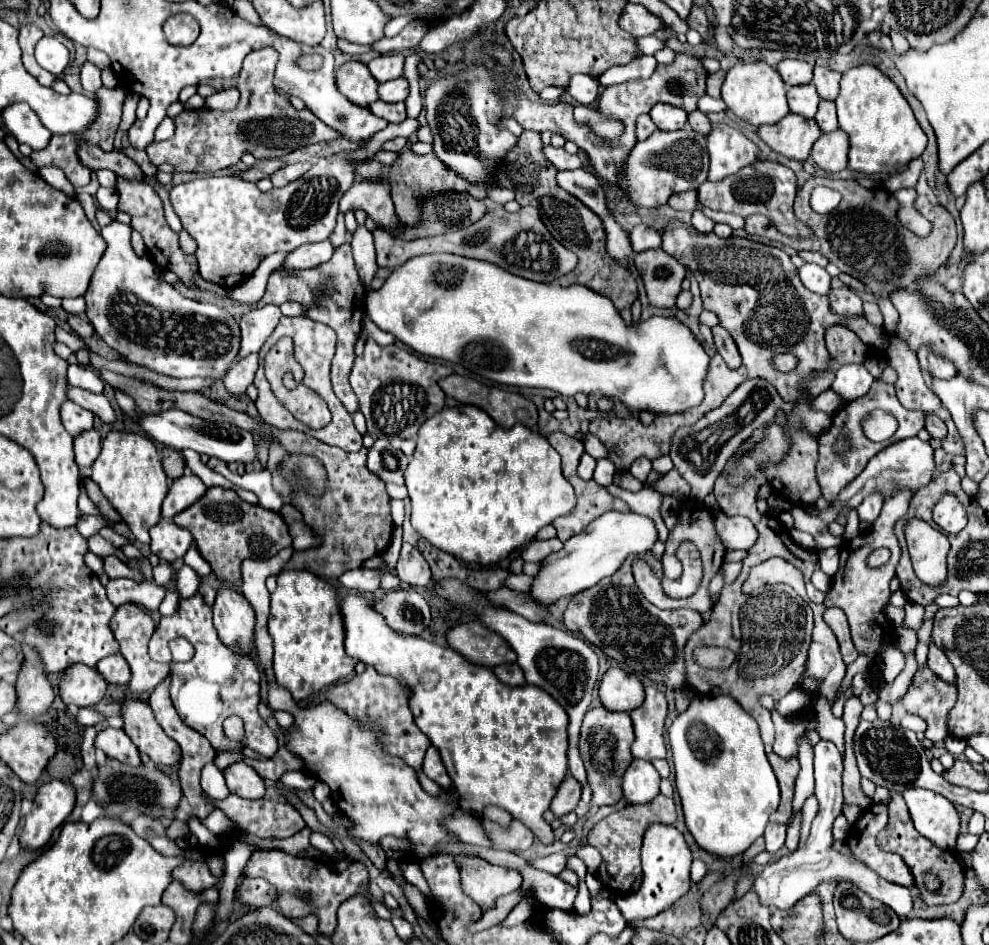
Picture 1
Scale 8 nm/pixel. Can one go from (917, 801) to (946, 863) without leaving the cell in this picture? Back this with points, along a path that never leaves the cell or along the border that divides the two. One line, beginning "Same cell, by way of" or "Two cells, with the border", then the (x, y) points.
Two cells, with the border (902, 793), (902, 797), (909, 807), (909, 814), (911, 814), (917, 832), (927, 838), (927, 840), (930, 840), (938, 849), (956, 852)

